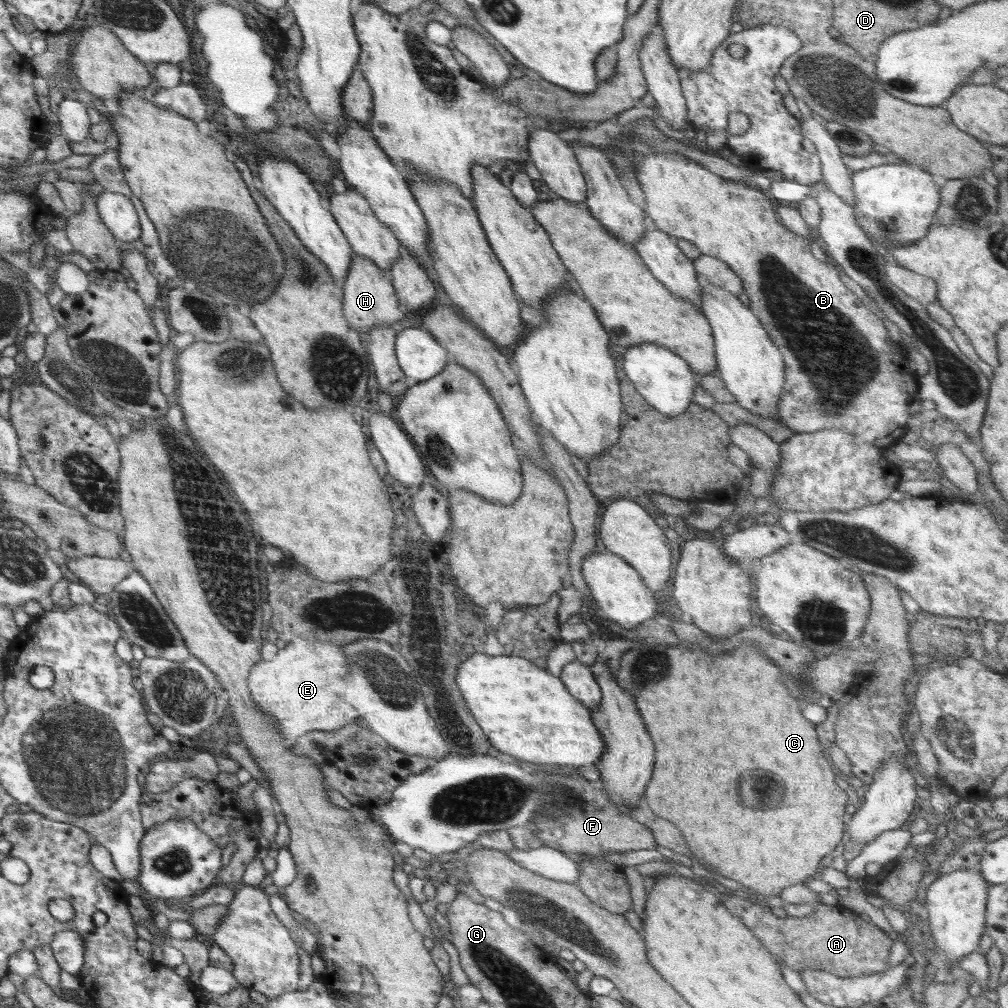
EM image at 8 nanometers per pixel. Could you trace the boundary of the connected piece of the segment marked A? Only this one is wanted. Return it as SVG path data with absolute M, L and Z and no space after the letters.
M726 892L722 900L728 912L763 942L777 962L795 971L820 969L839 977L859 977L884 972L891 967L888 956L894 940L874 923L862 920L859 914L845 907L835 907L828 915L822 908L804 918L778 918L768 907L747 901L739 893Z

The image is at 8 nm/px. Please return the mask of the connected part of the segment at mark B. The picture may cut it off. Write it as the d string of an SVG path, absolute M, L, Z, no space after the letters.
M639 146L639 156L636 160L636 177L640 188L644 191L646 197L645 215L650 217L656 228L662 232L666 232L674 238L689 240L696 248L699 248L704 255L713 256L723 260L729 267L741 278L743 282L742 288L744 294L750 300L748 308L758 317L758 320L765 327L766 332L770 335L772 342L778 347L782 353L785 364L785 383L779 398L779 407L777 415L779 421L794 433L810 433L816 430L834 430L836 436L842 440L842 434L850 434L852 438L858 438L860 442L872 444L872 446L885 447L890 441L892 434L896 428L906 427L908 420L908 407L917 400L917 390L919 385L919 375L908 368L907 356L910 352L909 348L898 348L900 343L890 344L892 339L888 336L885 320L877 317L874 312L868 310L868 307L862 303L863 300L853 294L840 279L841 270L839 266L830 258L826 261L820 261L812 255L810 244L812 238L806 238L798 234L794 234L787 230L779 223L777 212L775 211L777 204L773 200L769 200L765 192L758 190L755 186L745 185L741 180L734 181L732 179L722 179L716 174L709 172L706 168L688 160L680 154L662 154L652 151L649 147Z

